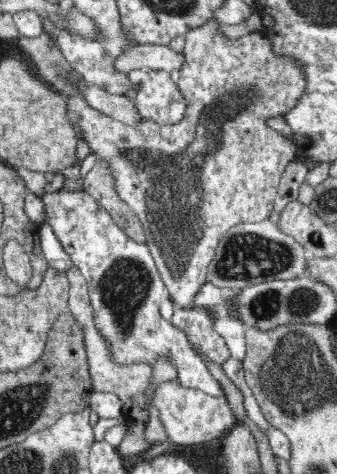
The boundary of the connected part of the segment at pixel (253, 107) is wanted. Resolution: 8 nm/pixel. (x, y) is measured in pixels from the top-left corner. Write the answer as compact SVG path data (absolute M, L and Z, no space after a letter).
M217 18L207 20L200 28L188 31L185 35L185 63L175 79L186 98L188 109L185 117L175 125L159 125L143 117L137 125L125 125L90 107L79 96L65 97L68 103L65 116L75 128L77 140L80 125L90 145L90 152L94 151L98 158L97 162L105 161L109 166L117 194L141 219L146 244L165 284L166 294L178 306L177 311L196 308L193 296L206 281L212 249L217 247L225 231L239 223L269 220L278 195L279 179L291 161L299 160L296 157L297 146L293 146L295 143L267 127L265 119L283 117L299 104L307 89L303 64L295 58L283 58L275 54L271 48L273 42L269 42L269 39L251 38L250 35L229 38L219 30L217 23L220 23Z

